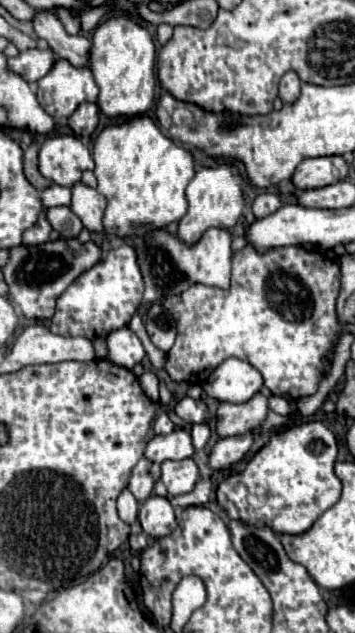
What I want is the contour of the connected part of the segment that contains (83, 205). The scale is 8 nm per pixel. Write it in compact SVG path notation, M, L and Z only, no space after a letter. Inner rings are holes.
M82 182L74 184L70 208L90 232L106 236L106 230L104 230L104 224L102 224L102 216L104 216L104 210L106 210L106 198L98 190L88 188Z

